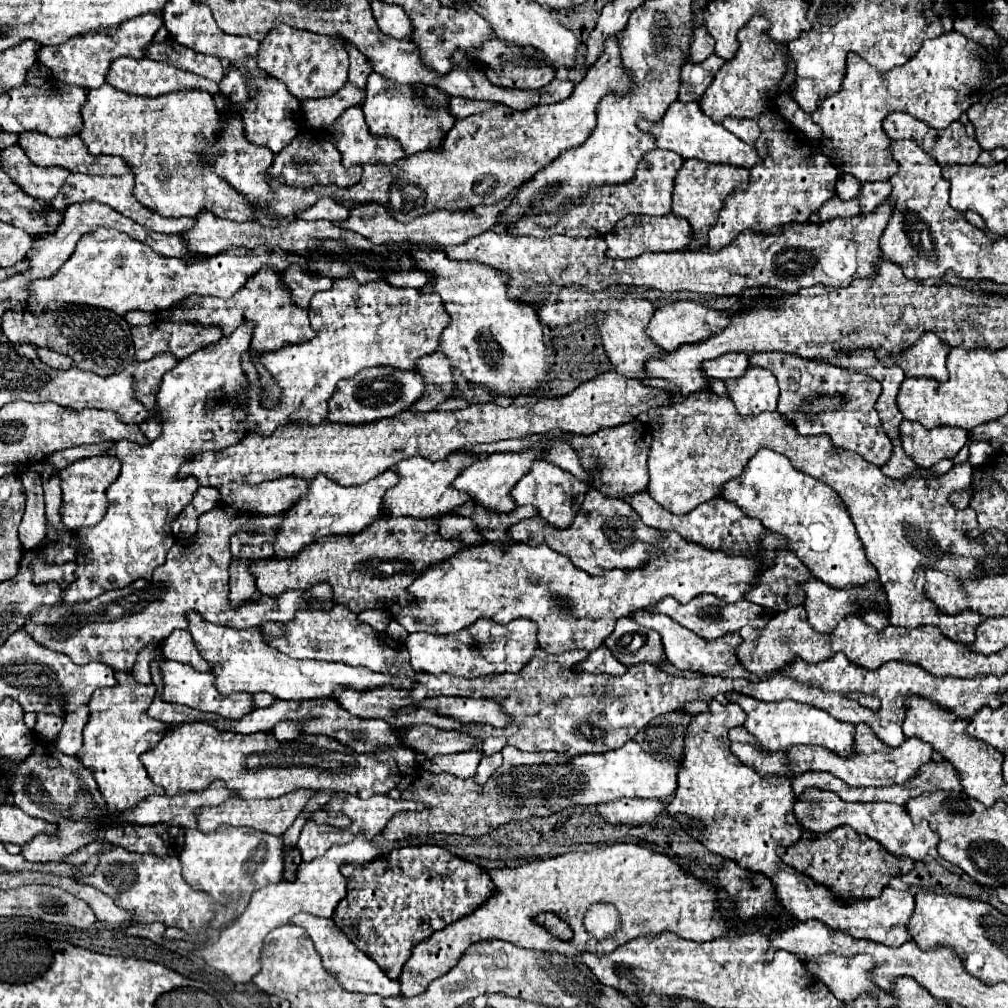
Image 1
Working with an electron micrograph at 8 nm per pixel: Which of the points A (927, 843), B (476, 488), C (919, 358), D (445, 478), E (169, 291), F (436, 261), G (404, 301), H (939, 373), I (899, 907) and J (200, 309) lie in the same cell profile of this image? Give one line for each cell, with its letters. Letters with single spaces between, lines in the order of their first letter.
A
B
C H
D
E
F
G
I
J

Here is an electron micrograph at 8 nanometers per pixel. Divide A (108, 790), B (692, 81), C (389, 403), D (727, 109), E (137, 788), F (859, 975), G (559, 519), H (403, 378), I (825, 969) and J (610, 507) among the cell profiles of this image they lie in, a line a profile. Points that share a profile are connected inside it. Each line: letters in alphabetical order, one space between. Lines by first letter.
A E
B
C H
D
F I
G
J

